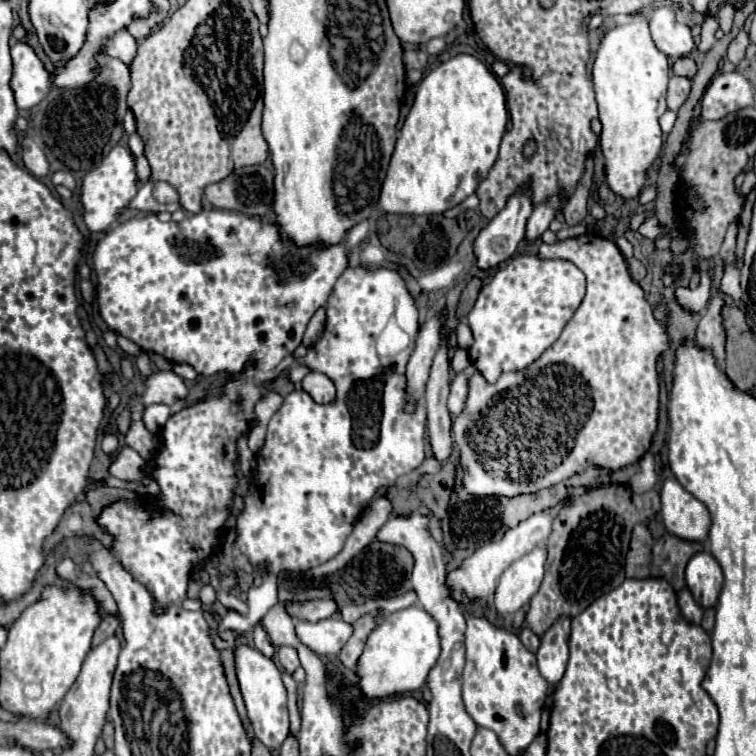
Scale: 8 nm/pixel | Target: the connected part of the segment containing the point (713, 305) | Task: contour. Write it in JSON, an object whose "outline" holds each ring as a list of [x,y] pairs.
{"outline":[[[712,296],[708,302],[708,310],[702,316],[696,330],[696,342],[700,346],[712,348],[720,366],[724,366],[726,356],[726,330],[722,322],[722,306],[724,306],[722,296]]]}

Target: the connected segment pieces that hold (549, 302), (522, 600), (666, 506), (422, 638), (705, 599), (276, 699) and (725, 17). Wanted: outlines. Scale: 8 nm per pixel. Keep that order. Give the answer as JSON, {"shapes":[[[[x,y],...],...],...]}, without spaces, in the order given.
{"shapes":[[[[518,254],[504,268],[500,268],[494,278],[480,290],[480,296],[468,314],[468,326],[474,334],[474,344],[468,350],[470,362],[486,378],[488,384],[494,384],[502,372],[518,372],[528,368],[534,360],[550,348],[566,322],[572,318],[580,306],[586,290],[586,278],[578,266],[568,260],[544,260],[538,254]]],[[[536,546],[532,552],[510,564],[500,578],[494,594],[494,606],[500,616],[514,614],[538,592],[546,566],[546,546]]],[[[668,478],[660,490],[662,498],[662,520],[668,532],[692,540],[704,542],[710,528],[708,508],[686,492],[676,478]]],[[[408,606],[404,610],[384,616],[378,628],[368,636],[360,656],[360,688],[368,698],[382,698],[392,694],[414,692],[426,684],[428,672],[436,666],[440,656],[440,634],[436,620],[422,606]]],[[[700,552],[692,556],[692,560],[686,566],[686,584],[694,600],[702,608],[716,606],[722,582],[722,568],[710,552]]],[[[248,644],[234,646],[234,666],[256,738],[270,750],[280,748],[282,742],[288,738],[288,708],[286,708],[286,688],[282,684],[282,672],[276,668],[276,664],[270,658],[266,658],[262,652],[258,652]]],[[[722,4],[720,12],[718,12],[718,22],[720,22],[720,28],[724,34],[730,34],[732,30],[732,22],[734,22],[734,8],[730,4]]]]}

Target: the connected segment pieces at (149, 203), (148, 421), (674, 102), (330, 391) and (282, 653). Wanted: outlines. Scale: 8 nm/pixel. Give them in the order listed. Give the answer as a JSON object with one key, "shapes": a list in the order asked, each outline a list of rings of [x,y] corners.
{"shapes":[[[[148,180],[146,184],[140,186],[136,198],[132,200],[132,208],[138,208],[138,210],[144,210],[144,212],[170,212],[174,206],[172,204],[160,204],[152,198],[152,188],[154,188],[154,182]]],[[[150,404],[146,410],[144,410],[144,416],[142,416],[142,420],[144,420],[144,426],[150,430],[150,432],[154,432],[154,430],[160,430],[164,424],[166,424],[166,420],[170,418],[170,406],[166,406],[166,404]]],[[[674,76],[668,82],[668,108],[672,112],[678,112],[678,108],[688,100],[690,94],[690,80],[682,78],[682,76]]],[[[310,370],[304,380],[302,380],[302,388],[318,402],[318,404],[326,404],[332,402],[336,398],[336,388],[332,384],[332,380],[326,374],[314,372]]],[[[280,646],[280,648],[278,648],[278,658],[280,658],[280,664],[286,668],[288,674],[292,674],[292,672],[300,666],[298,652],[296,652],[296,648],[292,648],[292,646]]]]}

